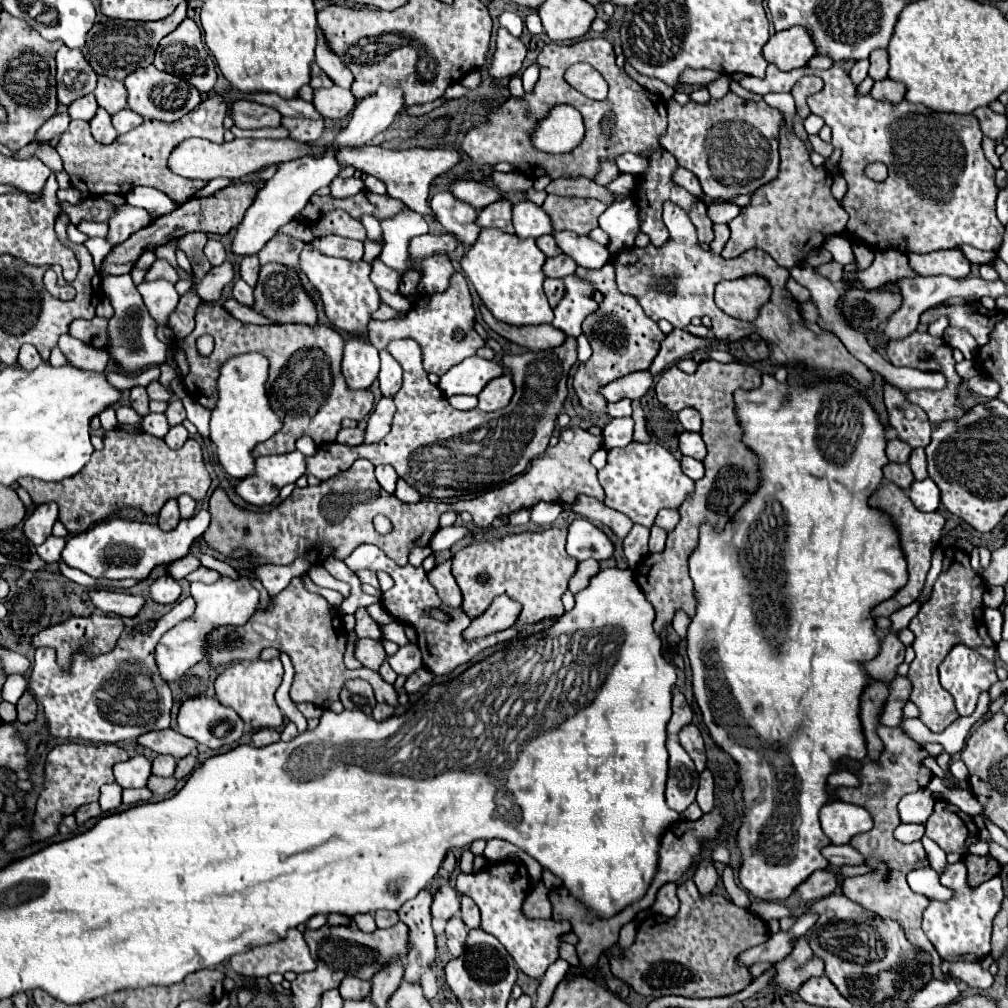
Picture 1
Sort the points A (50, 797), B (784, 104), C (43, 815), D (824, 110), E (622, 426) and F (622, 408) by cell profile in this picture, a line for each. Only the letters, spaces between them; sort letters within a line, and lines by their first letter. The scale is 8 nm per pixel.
A C
B
D
E
F

